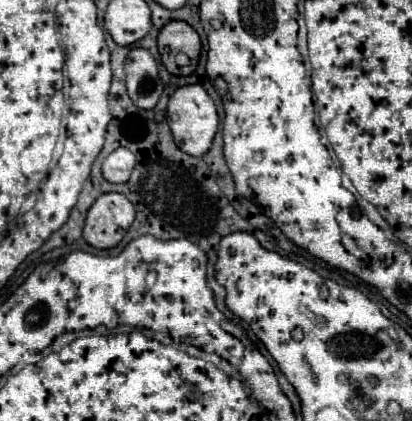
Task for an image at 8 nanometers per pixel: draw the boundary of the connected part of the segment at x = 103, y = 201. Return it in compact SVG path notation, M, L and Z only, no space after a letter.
M102 194L88 210L84 224L84 240L100 250L114 248L134 222L134 206L124 194Z

